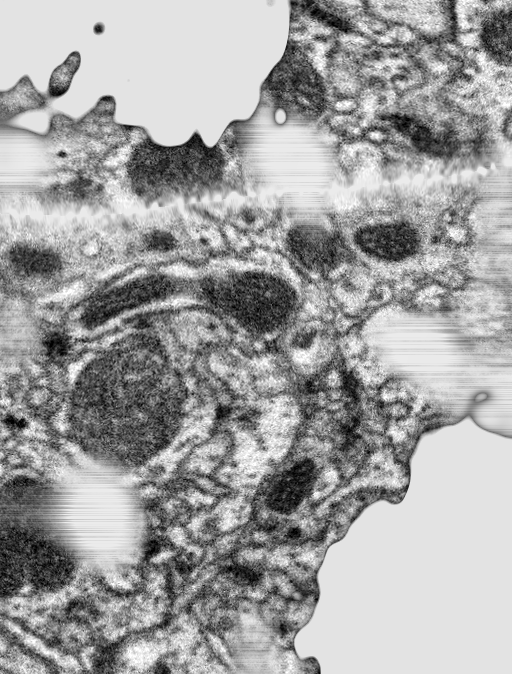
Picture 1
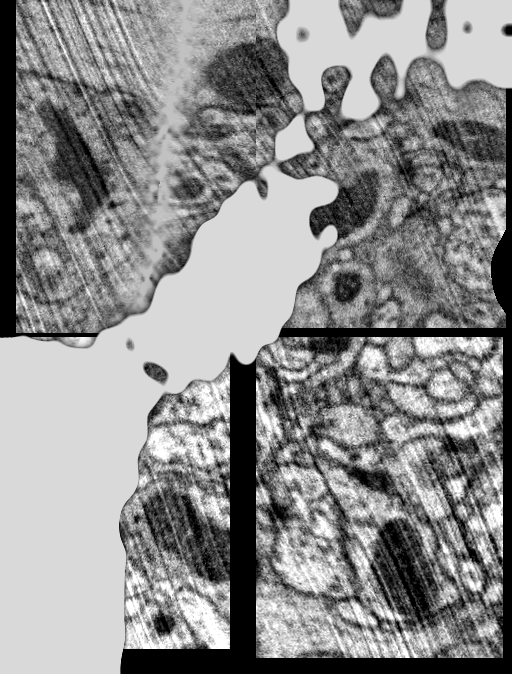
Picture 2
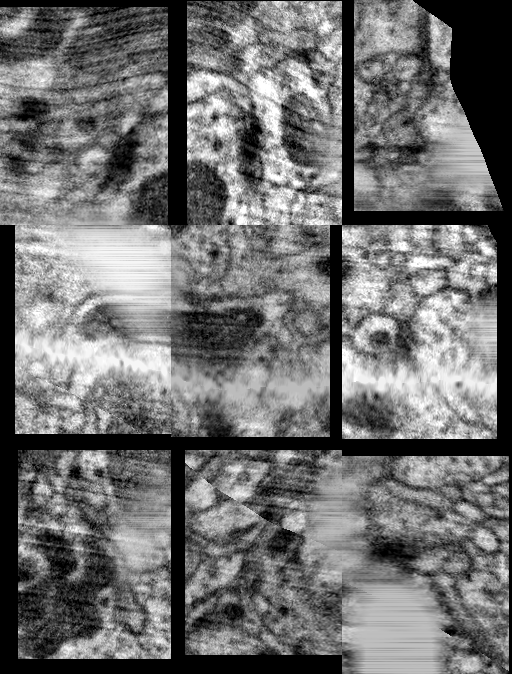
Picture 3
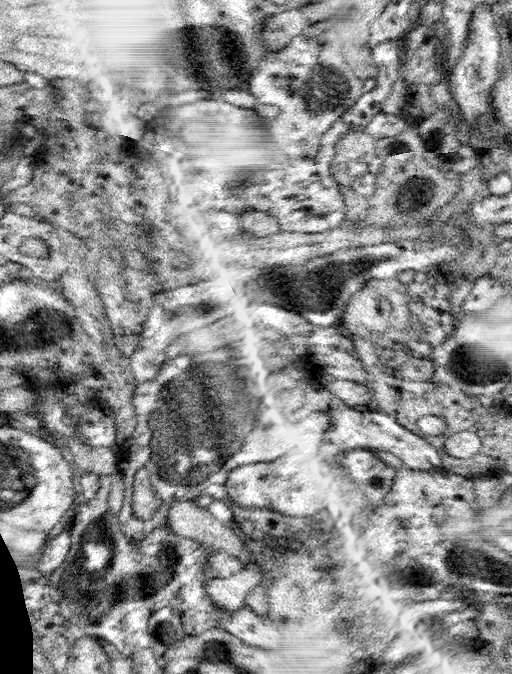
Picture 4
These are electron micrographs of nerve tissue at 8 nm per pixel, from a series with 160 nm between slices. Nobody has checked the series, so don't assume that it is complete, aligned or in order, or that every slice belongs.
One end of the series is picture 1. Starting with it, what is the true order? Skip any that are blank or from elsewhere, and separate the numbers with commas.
1, 3, 4, 2

